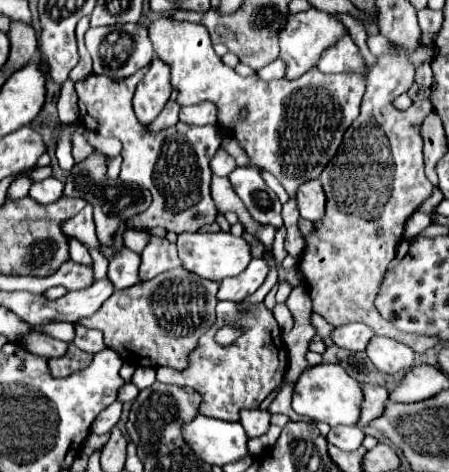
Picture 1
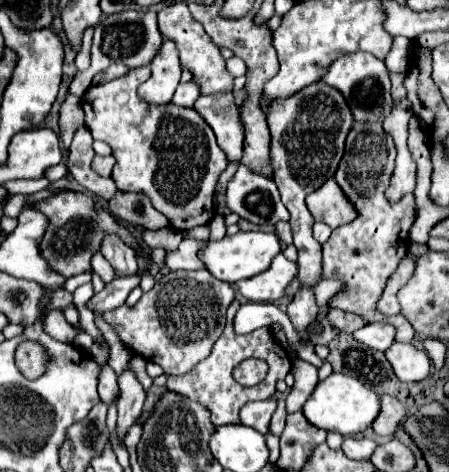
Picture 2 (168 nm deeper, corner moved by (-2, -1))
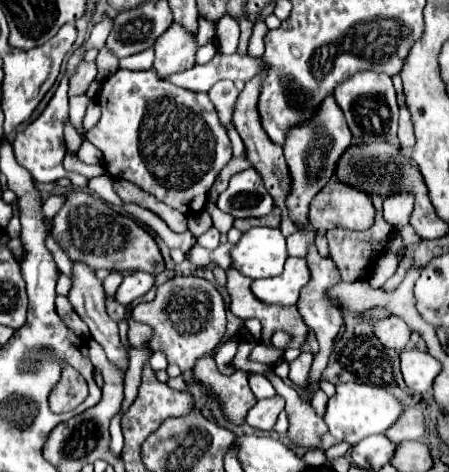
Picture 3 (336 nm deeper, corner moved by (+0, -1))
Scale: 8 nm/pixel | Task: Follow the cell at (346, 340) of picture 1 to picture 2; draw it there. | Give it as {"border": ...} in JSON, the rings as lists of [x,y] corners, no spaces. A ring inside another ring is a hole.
{"border":[[[372,322],[356,330],[354,336],[356,340],[360,340],[362,344],[368,344],[370,348],[388,350],[396,338],[396,328],[392,328],[392,324],[388,322]]]}

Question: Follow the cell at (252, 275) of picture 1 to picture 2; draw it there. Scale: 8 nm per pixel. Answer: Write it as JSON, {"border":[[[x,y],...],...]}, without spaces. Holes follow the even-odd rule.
{"border":[[[280,254],[276,256],[268,272],[262,272],[252,280],[240,280],[240,284],[236,286],[240,294],[252,302],[274,302],[286,296],[286,288],[296,278],[296,274],[298,264],[290,262],[288,258],[284,258],[284,254]]]}

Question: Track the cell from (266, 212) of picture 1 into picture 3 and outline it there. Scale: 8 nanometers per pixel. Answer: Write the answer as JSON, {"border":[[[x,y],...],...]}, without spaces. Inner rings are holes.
{"border":[[[250,168],[230,178],[230,184],[220,194],[216,206],[234,218],[262,218],[272,212],[274,202],[264,188],[260,174]]]}

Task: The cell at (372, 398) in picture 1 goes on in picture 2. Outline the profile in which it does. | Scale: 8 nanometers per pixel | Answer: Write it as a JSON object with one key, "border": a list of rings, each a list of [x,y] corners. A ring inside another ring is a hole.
{"border":[[[382,396],[382,410],[376,418],[376,424],[372,424],[372,430],[378,436],[394,436],[402,420],[406,418],[406,406],[398,402],[394,396]]]}

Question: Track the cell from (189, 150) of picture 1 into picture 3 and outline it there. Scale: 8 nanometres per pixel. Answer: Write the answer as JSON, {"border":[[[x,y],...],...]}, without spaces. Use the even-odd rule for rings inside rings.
{"border":[[[118,70],[104,80],[98,102],[102,116],[98,124],[88,132],[88,140],[104,154],[104,166],[114,178],[128,180],[152,194],[156,200],[180,210],[182,214],[198,214],[206,206],[206,196],[214,184],[218,172],[230,162],[232,146],[226,130],[218,122],[216,110],[208,100],[208,94],[196,94],[174,86],[170,80],[160,80],[154,70],[132,72]]]}

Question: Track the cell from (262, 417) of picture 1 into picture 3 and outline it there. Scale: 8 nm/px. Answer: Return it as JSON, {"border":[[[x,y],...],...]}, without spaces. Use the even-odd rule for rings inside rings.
{"border":[[[274,396],[274,398],[266,398],[266,400],[258,400],[254,408],[250,408],[246,422],[256,428],[256,430],[266,430],[270,432],[276,424],[278,414],[284,410],[284,400],[282,396]]]}

